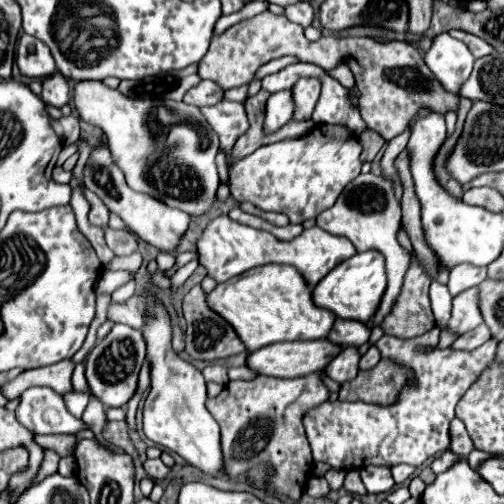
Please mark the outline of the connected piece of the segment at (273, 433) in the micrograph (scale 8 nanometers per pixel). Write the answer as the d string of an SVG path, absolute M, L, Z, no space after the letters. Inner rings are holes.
M320 373L300 379L276 379L260 375L254 381L230 381L218 397L208 399L206 403L222 433L222 473L228 479L238 479L256 465L268 463L272 467L272 475L266 481L268 491L298 501L308 481L308 471L312 471L312 451L306 439L302 417L308 409L324 403L328 395L330 391L322 385Z

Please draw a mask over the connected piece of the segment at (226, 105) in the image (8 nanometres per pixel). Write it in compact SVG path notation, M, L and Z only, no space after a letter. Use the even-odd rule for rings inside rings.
M222 101L212 107L200 109L210 127L218 133L220 137L220 147L224 153L230 153L232 143L238 135L246 131L246 111L242 103L232 103L232 101Z

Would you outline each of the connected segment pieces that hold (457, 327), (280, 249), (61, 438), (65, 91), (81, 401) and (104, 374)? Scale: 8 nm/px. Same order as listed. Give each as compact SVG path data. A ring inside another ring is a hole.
M468 289L460 295L454 297L452 301L452 317L446 325L446 329L454 335L464 335L478 327L482 323L480 311L476 311L476 291L478 289Z
M220 215L208 223L202 239L198 241L198 253L200 253L200 263L206 267L208 275L218 283L224 283L248 269L266 263L286 263L286 265L294 265L302 273L310 289L314 289L336 265L356 255L356 247L352 247L350 239L332 235L320 227L304 229L292 241L280 241L268 231L254 229L238 221L232 221L228 215Z
M38 435L36 441L44 449L56 451L60 457L72 457L74 455L74 447L76 447L74 435Z
M54 71L50 77L42 79L42 93L40 93L40 97L48 105L54 105L54 107L68 105L68 101L70 101L70 85L58 71Z
M72 391L72 393L66 393L66 395L64 395L64 403L66 403L68 411L70 411L76 419L80 419L82 413L84 413L84 409L86 409L86 405L88 405L88 395L86 395L86 393L76 393L76 391Z
M114 325L86 359L86 381L90 385L92 395L98 397L104 403L104 407L124 407L136 391L136 381L144 357L146 343L142 331L128 325Z

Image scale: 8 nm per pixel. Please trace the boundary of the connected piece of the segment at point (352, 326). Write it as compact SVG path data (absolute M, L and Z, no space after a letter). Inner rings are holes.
M336 319L328 339L332 343L338 343L342 347L348 347L348 345L354 345L354 347L360 347L364 343L368 343L370 339L370 327L362 321L350 321L350 319Z

